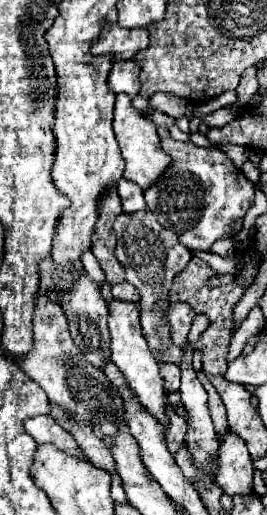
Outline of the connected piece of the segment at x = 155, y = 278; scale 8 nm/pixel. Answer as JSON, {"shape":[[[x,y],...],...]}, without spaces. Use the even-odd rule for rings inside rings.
{"shape":[[[139,210],[133,214],[119,214],[115,224],[117,232],[117,250],[115,256],[125,266],[127,282],[131,282],[139,292],[139,308],[141,308],[141,326],[143,336],[149,342],[149,348],[157,362],[173,362],[179,364],[183,350],[171,342],[169,324],[161,318],[161,312],[169,306],[169,288],[175,274],[179,274],[187,262],[191,260],[191,252],[179,244],[175,232],[163,228],[149,210]]]}

